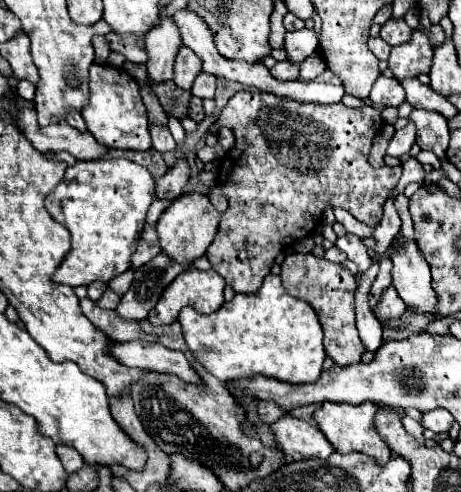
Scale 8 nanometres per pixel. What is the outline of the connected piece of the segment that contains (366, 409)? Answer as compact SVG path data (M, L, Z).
M327 401L313 413L313 419L317 421L317 427L325 433L325 437L331 441L335 451L339 453L357 451L357 453L373 457L375 463L387 463L387 459L391 457L391 451L375 431L375 425L373 425L375 411L377 411L375 403L349 405L349 403L329 403Z

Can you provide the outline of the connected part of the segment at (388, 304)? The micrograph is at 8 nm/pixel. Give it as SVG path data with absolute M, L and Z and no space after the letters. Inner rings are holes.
M387 287L377 303L375 315L379 321L387 321L393 317L399 317L407 311L407 305L403 303L403 299L399 299L399 293L395 291L395 287Z

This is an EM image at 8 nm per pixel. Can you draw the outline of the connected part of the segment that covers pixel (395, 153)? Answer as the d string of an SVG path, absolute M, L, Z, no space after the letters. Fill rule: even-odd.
M409 123L405 129L395 131L393 139L389 141L387 155L391 155L391 157L401 157L401 155L409 153L409 149L411 149L413 143L415 143L415 137L417 137L417 129L415 129L413 123Z

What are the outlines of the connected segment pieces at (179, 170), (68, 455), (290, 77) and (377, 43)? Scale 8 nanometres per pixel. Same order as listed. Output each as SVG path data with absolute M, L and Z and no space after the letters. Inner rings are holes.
M179 159L173 169L169 169L161 179L155 181L155 197L157 199L173 199L179 195L181 187L189 181L189 165L185 159Z
M57 445L55 453L61 459L67 473L75 473L75 471L79 471L83 467L83 457L75 449L71 449L67 445Z
M277 61L277 63L269 69L269 73L271 73L275 79L279 79L279 81L295 81L295 79L299 79L299 67L295 67L295 65L289 63L289 61Z
M381 37L369 39L369 49L375 53L375 57L377 57L377 59L389 59L391 45L389 45L389 43L385 43Z

